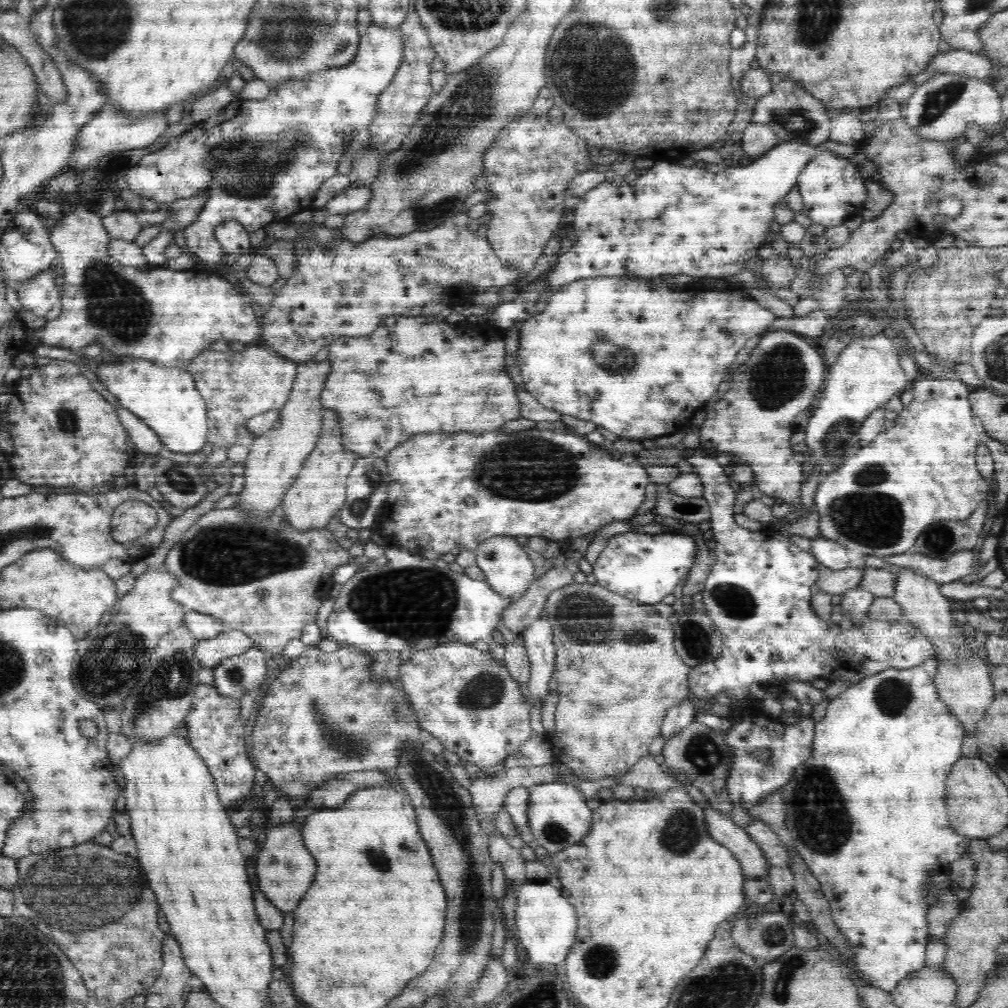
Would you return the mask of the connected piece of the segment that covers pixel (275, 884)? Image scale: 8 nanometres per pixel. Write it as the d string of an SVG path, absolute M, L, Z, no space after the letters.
M294 819L288 823L272 825L261 851L256 853L258 888L282 914L294 913L316 874L314 857L302 842L301 826Z

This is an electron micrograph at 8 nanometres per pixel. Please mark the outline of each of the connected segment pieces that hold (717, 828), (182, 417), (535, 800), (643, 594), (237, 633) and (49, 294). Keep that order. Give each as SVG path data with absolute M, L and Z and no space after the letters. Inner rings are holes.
M712 808L704 809L709 837L730 849L739 860L746 879L766 879L770 866L766 864L761 848L748 836L744 828L736 825L730 815Z
M116 360L108 365L98 363L94 368L110 394L114 394L121 406L141 418L159 437L164 447L176 454L195 454L207 444L208 423L206 401L195 387L193 376L184 366L158 366L151 360Z
M550 782L540 784L530 789L529 801L527 806L526 829L532 832L534 843L543 846L550 854L560 852L573 844L576 844L589 831L593 811L586 805L586 799L582 792L574 786L566 783Z
M627 531L611 537L592 565L596 582L640 604L656 604L674 592L680 578L687 576L695 560L694 539L684 533L656 535Z
M225 630L214 639L197 641L195 656L204 668L214 668L222 660L243 654L251 646L253 641L246 633L240 630Z
M51 269L16 285L20 303L34 316L46 317L60 298L60 286L54 283L54 271Z

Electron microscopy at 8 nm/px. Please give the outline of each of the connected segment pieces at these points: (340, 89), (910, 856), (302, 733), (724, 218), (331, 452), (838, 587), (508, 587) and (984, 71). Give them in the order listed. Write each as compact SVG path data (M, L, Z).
M372 22L366 29L365 34L361 36L355 59L352 60L351 63L346 64L346 66L315 72L309 76L309 79L280 83L278 86L271 88L269 95L264 98L264 100L236 98L230 102L230 104L227 104L218 116L208 118L208 120L205 121L194 122L181 137L171 139L170 144L168 144L164 150L152 152L152 154L144 156L144 158L140 160L140 164L134 165L134 168L132 168L125 177L130 191L134 191L134 195L140 197L140 199L150 199L158 203L158 205L163 206L166 203L196 197L203 189L206 189L206 191L210 193L208 202L206 202L206 205L202 208L202 212L200 212L195 222L185 229L184 237L186 239L186 245L188 245L187 252L196 255L200 260L211 265L214 269L220 269L223 266L223 264L220 263L221 257L223 255L226 257L223 253L222 245L220 245L215 236L216 228L220 226L220 224L228 220L235 220L240 223L248 233L252 234L267 225L283 223L287 218L293 215L312 209L314 198L316 198L315 193L322 187L322 184L326 183L326 180L338 174L338 165L340 164L342 154L347 150L350 133L358 130L364 134L368 126L374 122L374 116L378 114L378 96L388 88L388 84L390 84L400 66L403 46L404 43L401 41L401 30L399 30L399 28L382 28Z
M936 656L922 662L922 664L915 666L915 668L910 669L898 669L898 668L890 668L886 671L880 672L879 674L864 678L861 682L856 683L855 685L850 686L846 691L840 693L834 700L830 702L830 706L827 709L826 717L822 718L818 724L815 725L815 733L814 733L814 740L813 740L813 753L810 758L806 759L806 762L800 766L800 770L796 770L799 776L793 778L788 782L788 784L784 784L780 789L781 795L783 796L785 802L785 824L786 828L788 829L788 834L790 834L790 838L792 838L792 844L794 848L796 848L796 852L800 854L800 858L804 860L806 866L810 868L810 872L816 877L816 880L821 884L821 893L824 895L824 898L828 901L829 909L832 915L832 921L836 924L836 927L841 930L841 933L847 938L847 943L849 944L849 950L853 952L853 959L851 961L843 962L842 955L838 957L838 960L841 963L846 964L852 971L853 977L858 981L860 985L861 982L863 984L867 984L868 987L876 987L885 991L890 992L894 990L898 984L900 984L900 980L904 980L906 977L910 976L910 972L914 972L920 970L920 968L924 968L925 966L925 956L926 956L926 946L928 946L928 938L930 938L931 934L929 932L929 923L926 919L928 916L928 908L930 908L930 902L928 902L928 895L930 894L930 882L932 882L932 875L930 872L933 873L942 873L948 872L948 869L951 867L951 864L958 860L962 855L966 853L966 844L968 844L969 839L966 836L962 836L958 834L955 830L950 828L950 822L948 822L948 812L946 812L946 799L947 799L947 789L946 789L946 776L948 776L948 772L950 772L950 766L954 764L954 762L958 762L960 758L962 758L962 751L960 751L960 746L962 746L962 739L967 735L965 730L963 729L964 725L954 717L954 714L950 713L950 709L948 706L944 704L939 699L938 690L934 685L933 676L936 674L938 669L938 662Z
M340 644L339 650L330 652L329 654L322 652L316 646L309 646L307 649L295 660L284 660L286 668L266 692L263 697L264 702L262 702L262 707L257 712L255 722L252 723L253 758L258 768L264 774L267 774L270 781L272 781L273 787L281 796L287 799L306 799L310 792L326 786L326 784L330 783L330 780L338 779L339 775L344 775L349 772L379 771L382 769L396 768L400 751L423 747L426 734L421 730L421 726L418 725L418 719L416 719L414 711L410 709L410 700L405 697L404 687L402 687L400 680L396 683L390 683L390 681L378 681L378 679L374 679L370 675L370 668L372 668L372 663L374 663L371 660L371 656L366 652L354 649L354 646Z
M782 142L766 154L753 159L747 166L726 168L724 172L712 174L706 169L684 166L676 162L658 161L634 182L622 182L620 186L605 181L580 197L580 202L572 210L574 220L571 226L578 242L566 245L556 264L548 271L542 286L527 283L520 290L521 296L514 301L503 302L486 312L489 327L505 331L535 315L543 297L552 296L561 286L586 278L598 276L642 276L654 278L662 274L684 274L694 278L719 279L736 276L746 268L748 260L756 256L756 249L768 244L770 224L774 220L775 205L784 199L797 184L798 176L820 152L817 146L801 142Z
M323 409L323 423L320 436L315 448L306 460L302 462L302 468L284 495L280 509L287 523L299 532L318 528L326 528L332 518L337 517L338 510L342 508L346 494L346 478L354 466L358 455L346 452L342 447L341 428L337 414L333 410Z
M818 563L819 578L815 585L815 590L826 594L844 594L856 586L859 586L863 572L868 567L848 567L842 570L832 570Z
M492 536L484 540L475 548L475 563L485 572L485 581L500 596L511 598L511 602L518 600L527 588L537 578L534 575L534 563L524 551L522 544L516 541L512 536Z
M950 50L938 53L929 64L940 74L964 74L970 78L986 79L991 74L991 60L980 53L967 50Z

